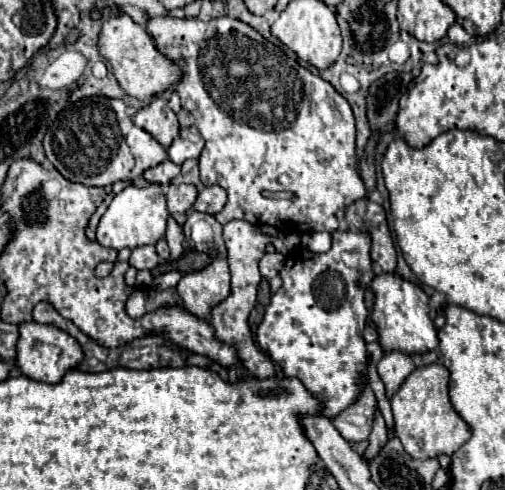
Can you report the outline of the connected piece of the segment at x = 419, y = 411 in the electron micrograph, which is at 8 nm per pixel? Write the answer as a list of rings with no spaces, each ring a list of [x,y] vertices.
[[[430,364],[414,370],[400,390],[392,396],[392,412],[396,422],[396,436],[402,440],[404,450],[416,460],[436,458],[440,454],[454,454],[468,438],[470,426],[458,416],[448,398],[450,372],[444,364]]]

